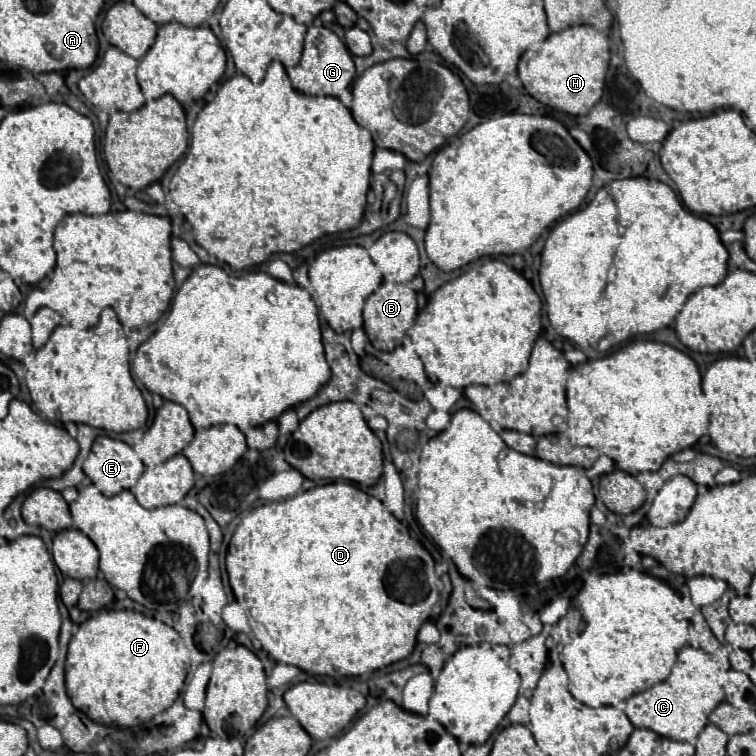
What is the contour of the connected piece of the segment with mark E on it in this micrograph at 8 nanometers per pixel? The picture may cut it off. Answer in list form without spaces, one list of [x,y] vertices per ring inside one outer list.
[[[97,436],[83,462],[83,470],[105,496],[113,496],[125,488],[133,488],[145,466],[135,450],[123,440]]]

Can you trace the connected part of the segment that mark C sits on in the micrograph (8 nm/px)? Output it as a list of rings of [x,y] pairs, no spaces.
[[[683,646],[677,656],[677,664],[673,666],[669,678],[641,694],[631,696],[625,702],[625,714],[637,728],[653,730],[671,740],[695,742],[699,732],[709,722],[709,714],[715,710],[719,702],[723,702],[725,694],[719,686],[719,664],[717,660],[693,646]]]

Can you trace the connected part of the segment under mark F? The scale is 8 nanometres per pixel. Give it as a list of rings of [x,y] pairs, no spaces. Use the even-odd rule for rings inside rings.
[[[99,610],[81,622],[79,630],[73,634],[65,668],[67,694],[75,708],[83,710],[99,724],[135,726],[161,714],[177,700],[189,674],[189,650],[179,632],[157,618],[135,610]]]

